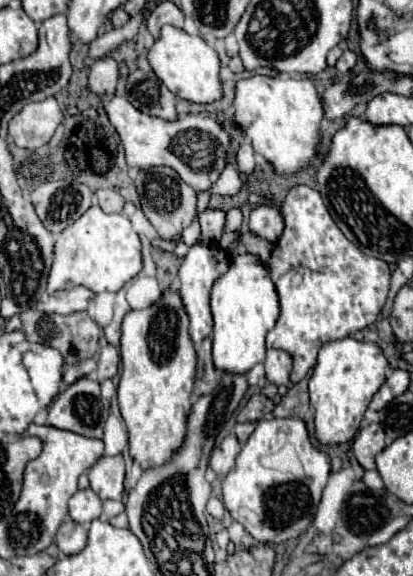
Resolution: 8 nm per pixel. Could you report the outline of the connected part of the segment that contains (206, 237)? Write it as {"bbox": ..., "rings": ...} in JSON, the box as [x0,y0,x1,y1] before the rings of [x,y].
{"bbox":[199,209,226,245],"rings":[[[206,209],[205,212],[199,214],[199,222],[201,227],[201,240],[203,245],[210,245],[211,242],[219,242],[224,224],[226,220],[226,212],[222,209]]]}

